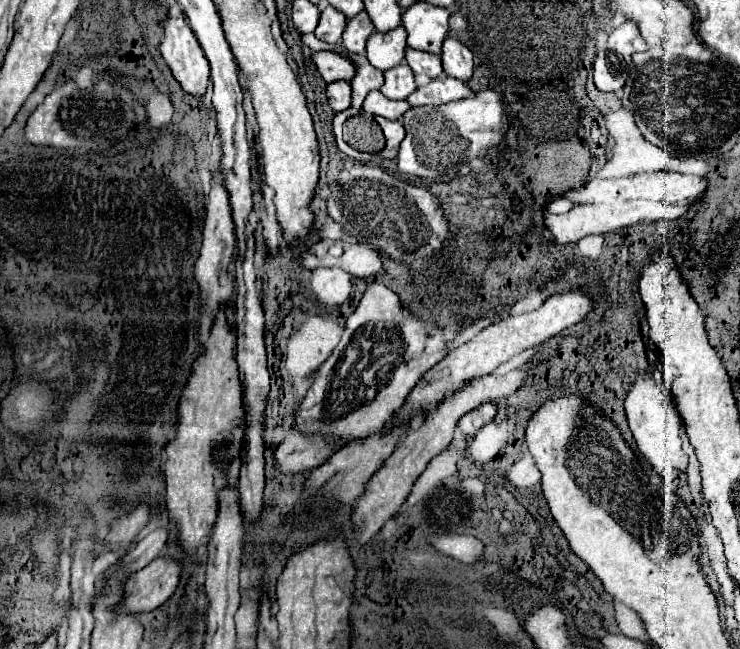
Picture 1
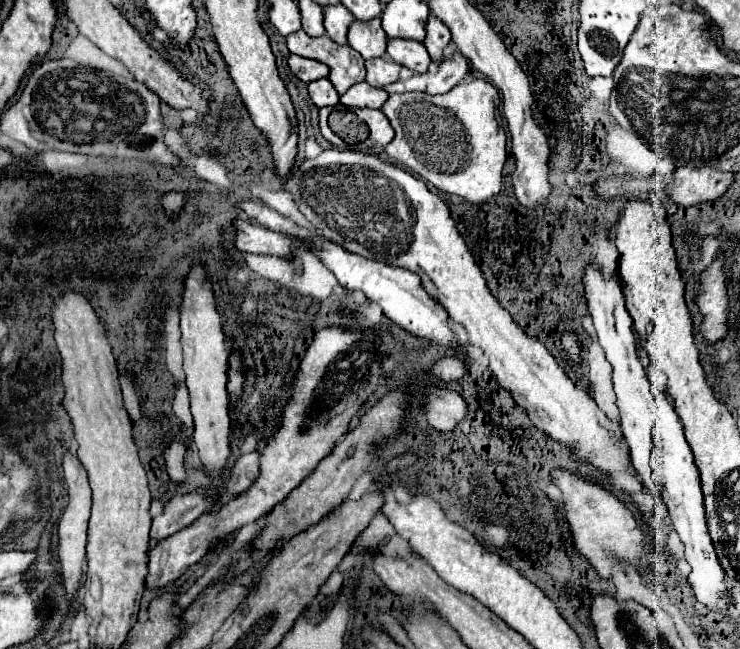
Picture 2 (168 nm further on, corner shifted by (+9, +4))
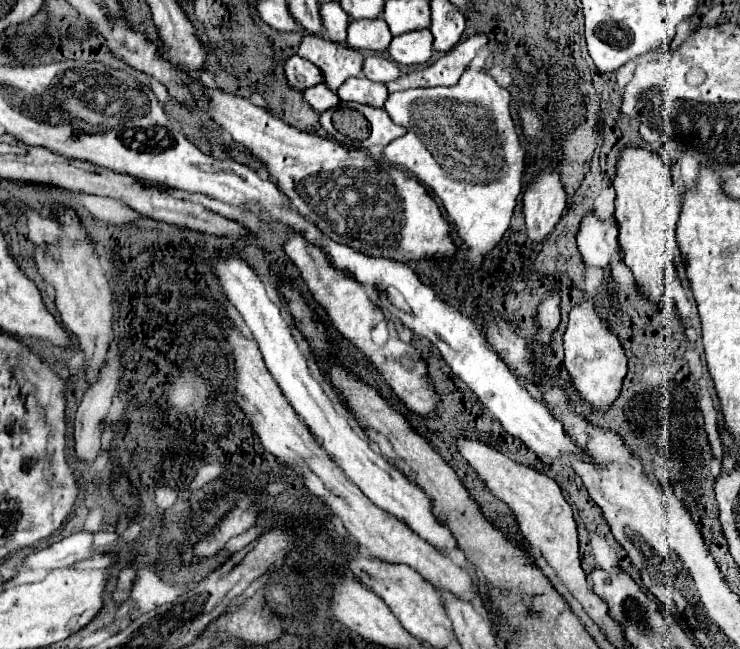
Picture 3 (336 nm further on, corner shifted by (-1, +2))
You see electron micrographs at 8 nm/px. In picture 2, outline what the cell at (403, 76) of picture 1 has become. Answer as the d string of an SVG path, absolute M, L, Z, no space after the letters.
M372 58L372 60L366 60L366 70L368 70L366 82L374 88L384 88L398 80L400 64L388 58Z

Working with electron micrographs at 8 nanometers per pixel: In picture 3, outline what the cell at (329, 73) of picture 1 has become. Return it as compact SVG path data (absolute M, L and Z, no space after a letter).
M292 56L284 64L284 76L288 80L288 86L294 90L306 90L310 86L316 86L324 82L322 72L308 60L300 56Z

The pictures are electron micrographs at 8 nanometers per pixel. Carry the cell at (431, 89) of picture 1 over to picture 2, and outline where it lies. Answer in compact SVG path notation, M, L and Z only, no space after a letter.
M454 52L448 56L442 64L438 64L438 72L424 72L418 76L412 76L410 80L398 80L392 86L386 86L384 90L388 94L402 94L402 92L426 92L426 94L442 94L454 88L464 76L468 74L468 60Z

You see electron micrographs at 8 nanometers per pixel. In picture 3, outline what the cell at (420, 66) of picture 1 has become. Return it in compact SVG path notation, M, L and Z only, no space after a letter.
M428 30L400 34L392 38L388 54L398 64L424 64L432 56L432 34Z

